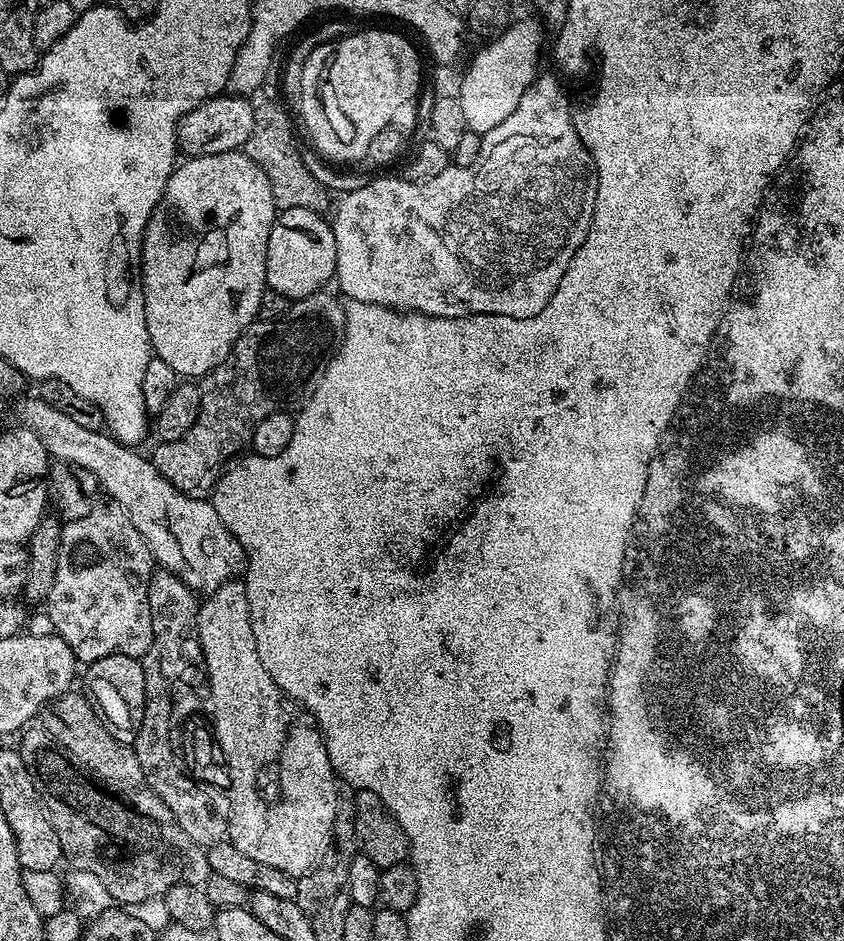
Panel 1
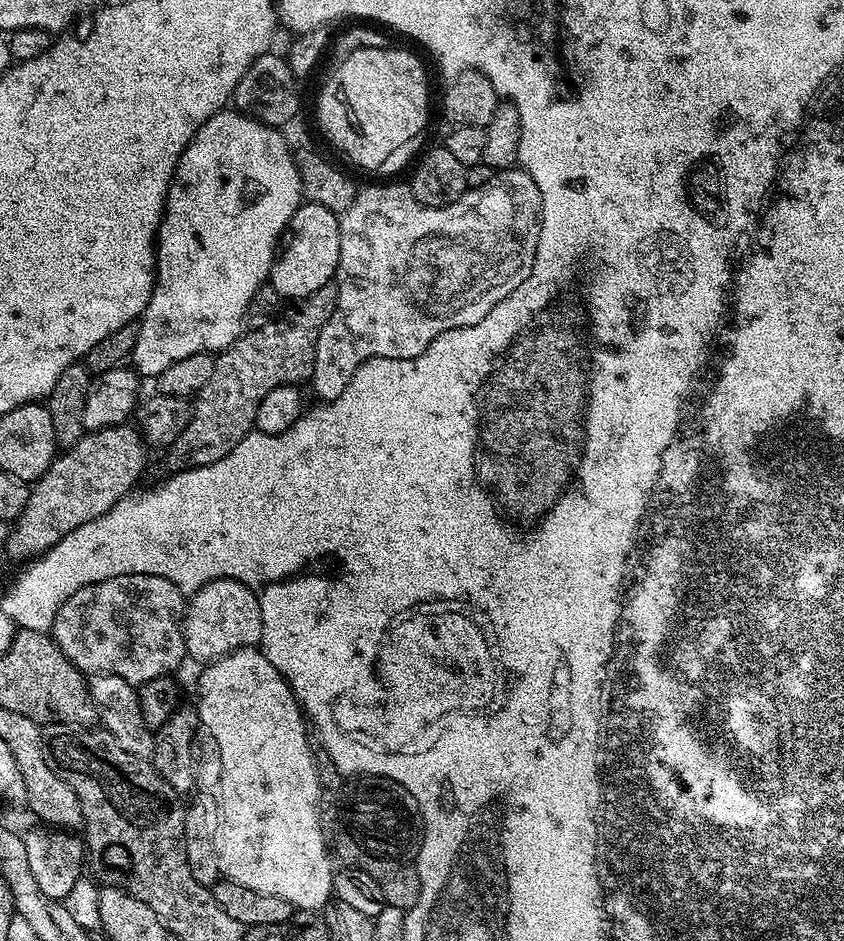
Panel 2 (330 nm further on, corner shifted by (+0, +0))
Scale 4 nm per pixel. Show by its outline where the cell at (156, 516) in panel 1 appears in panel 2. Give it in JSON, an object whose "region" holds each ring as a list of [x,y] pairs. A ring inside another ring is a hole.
{"region":[[[223,576],[191,593],[184,610],[184,650],[189,661],[211,664],[239,648],[259,645],[262,638],[262,610],[256,592],[247,584]]]}

